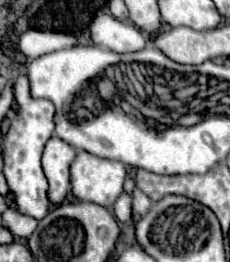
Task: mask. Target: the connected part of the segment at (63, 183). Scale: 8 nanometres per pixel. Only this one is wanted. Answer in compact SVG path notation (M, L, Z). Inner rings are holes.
M51 137L43 151L43 171L49 179L49 199L53 205L61 203L70 192L69 165L77 151L59 137Z

